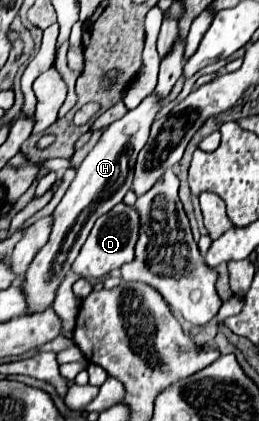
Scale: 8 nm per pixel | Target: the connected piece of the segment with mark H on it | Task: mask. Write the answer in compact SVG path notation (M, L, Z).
M153 93L147 95L135 109L127 111L125 117L117 119L103 131L99 143L79 165L77 177L69 185L61 203L55 207L55 221L51 223L49 243L39 251L39 255L31 263L25 283L23 283L23 291L27 293L31 313L45 311L47 307L51 307L55 291L57 291L59 283L63 281L63 277L67 275L71 263L75 261L95 219L101 217L103 213L109 213L119 201L123 201L125 193L131 187L131 169L135 169L137 155L143 149L143 145L147 143L149 127L159 109L161 109L159 97L155 97Z

